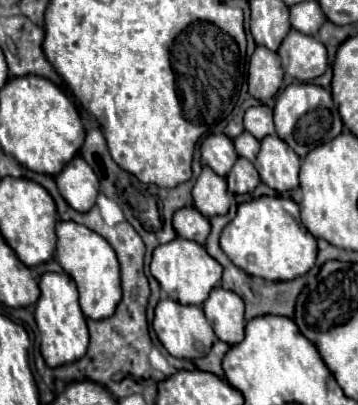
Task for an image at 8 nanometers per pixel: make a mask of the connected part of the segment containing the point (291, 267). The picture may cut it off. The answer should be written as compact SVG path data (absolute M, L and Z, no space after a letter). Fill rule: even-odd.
M283 195L259 197L241 203L233 221L221 233L221 249L225 255L249 275L267 281L289 281L305 275L315 265L317 239L301 225L299 205Z

